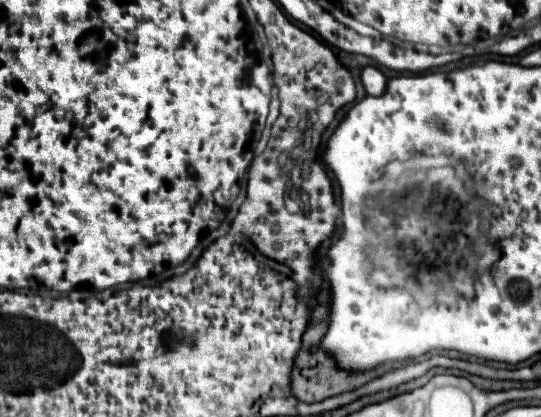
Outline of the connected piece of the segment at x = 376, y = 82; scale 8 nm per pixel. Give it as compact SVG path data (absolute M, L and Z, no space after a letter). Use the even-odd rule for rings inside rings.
M373 66L363 68L361 80L363 80L363 86L365 86L367 94L371 94L371 96L381 96L381 94L385 92L387 78L385 78L385 74L379 72L377 68L373 68Z

